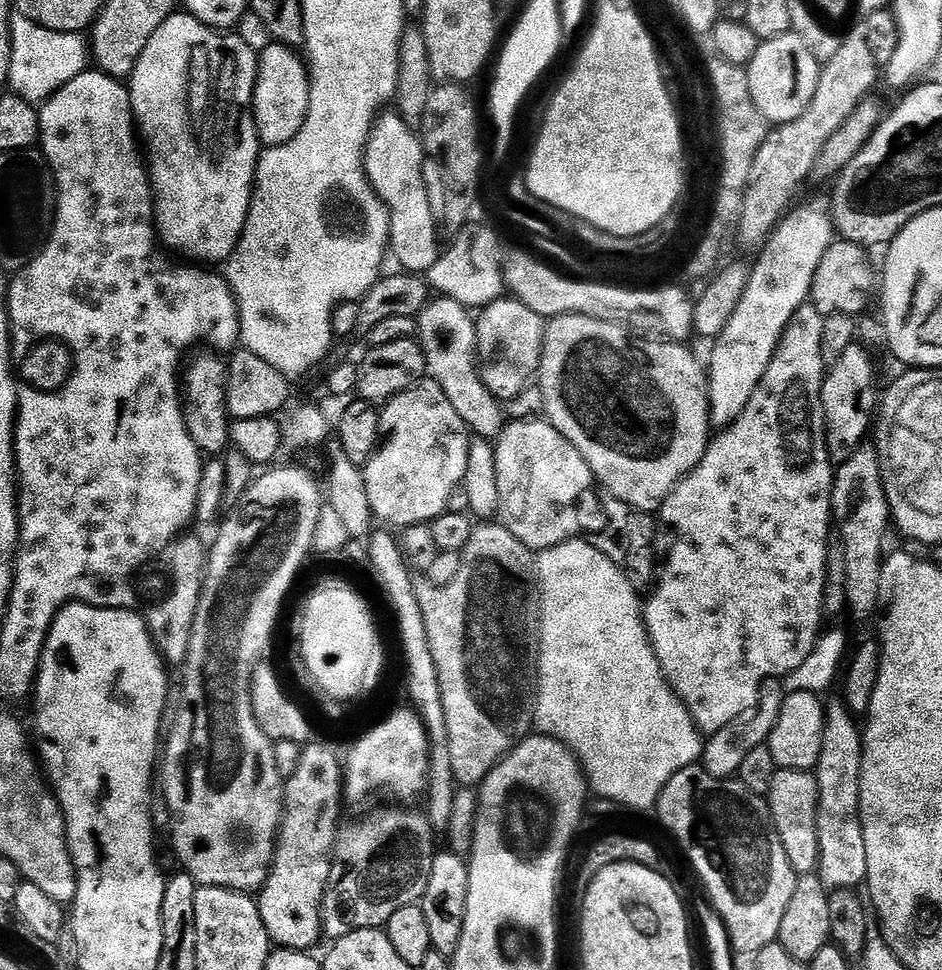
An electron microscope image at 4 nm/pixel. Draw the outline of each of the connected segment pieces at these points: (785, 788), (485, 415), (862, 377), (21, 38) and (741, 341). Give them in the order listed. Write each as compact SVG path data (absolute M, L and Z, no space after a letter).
M781 768L774 774L774 782L766 797L768 809L772 815L774 826L778 830L778 838L782 838L782 850L786 850L786 858L790 858L790 866L797 877L813 875L820 867L820 851L818 850L818 782L812 772Z
M452 320L452 344L448 344L448 352L444 352L440 360L428 360L428 368L436 375L433 376L435 381L444 388L444 393L450 398L454 410L458 410L469 429L477 437L492 442L506 427L506 408L491 389L480 388L485 377L476 380L476 375L481 373L481 369L472 372L472 328L475 325L468 324L468 320Z
M852 343L842 354L837 364L827 369L824 385L820 390L820 404L824 407L824 424L828 427L828 454L833 461L843 462L865 443L864 435L872 424L872 415L878 412L878 396L876 400L876 364L872 356L860 345Z
M26 22L14 32L12 67L9 69L9 83L17 96L33 102L47 102L74 78L89 71L89 41L83 40L79 31L55 32L39 22Z
M801 207L791 211L771 233L764 250L756 269L751 269L747 290L737 306L737 312L732 315L724 332L715 341L716 349L712 352L712 368L710 364L708 372L710 420L720 430L733 424L746 410L754 390L762 382L776 354L776 348L779 347L788 324L796 316L796 311L805 307L813 295L816 271L823 260L820 256L820 212L804 212Z

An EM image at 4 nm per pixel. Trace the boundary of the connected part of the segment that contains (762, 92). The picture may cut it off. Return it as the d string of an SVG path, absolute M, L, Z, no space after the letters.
M770 38L765 39L756 51L758 87L752 96L756 107L767 119L769 116L776 126L783 126L803 116L811 106L816 90L820 87L822 64L809 48L796 48L800 56L776 56L776 52L788 52L788 48L784 48L784 44L776 44L776 48L772 48Z

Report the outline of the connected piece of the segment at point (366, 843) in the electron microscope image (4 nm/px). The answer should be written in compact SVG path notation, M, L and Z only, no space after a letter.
M400 806L404 808L384 808L381 812L376 812L373 816L365 818L361 824L356 824L348 833L341 835L337 839L334 855L332 857L332 869L330 870L330 878L328 879L328 888L324 892L324 915L322 917L322 928L325 933L328 932L332 938L344 936L347 932L355 932L358 928L379 928L383 929L391 916L398 910L402 910L402 906L410 906L411 904L419 904L426 894L426 886L430 882L430 866L434 866L434 858L437 849L432 848L432 832L434 825L423 811L415 812L412 806Z

